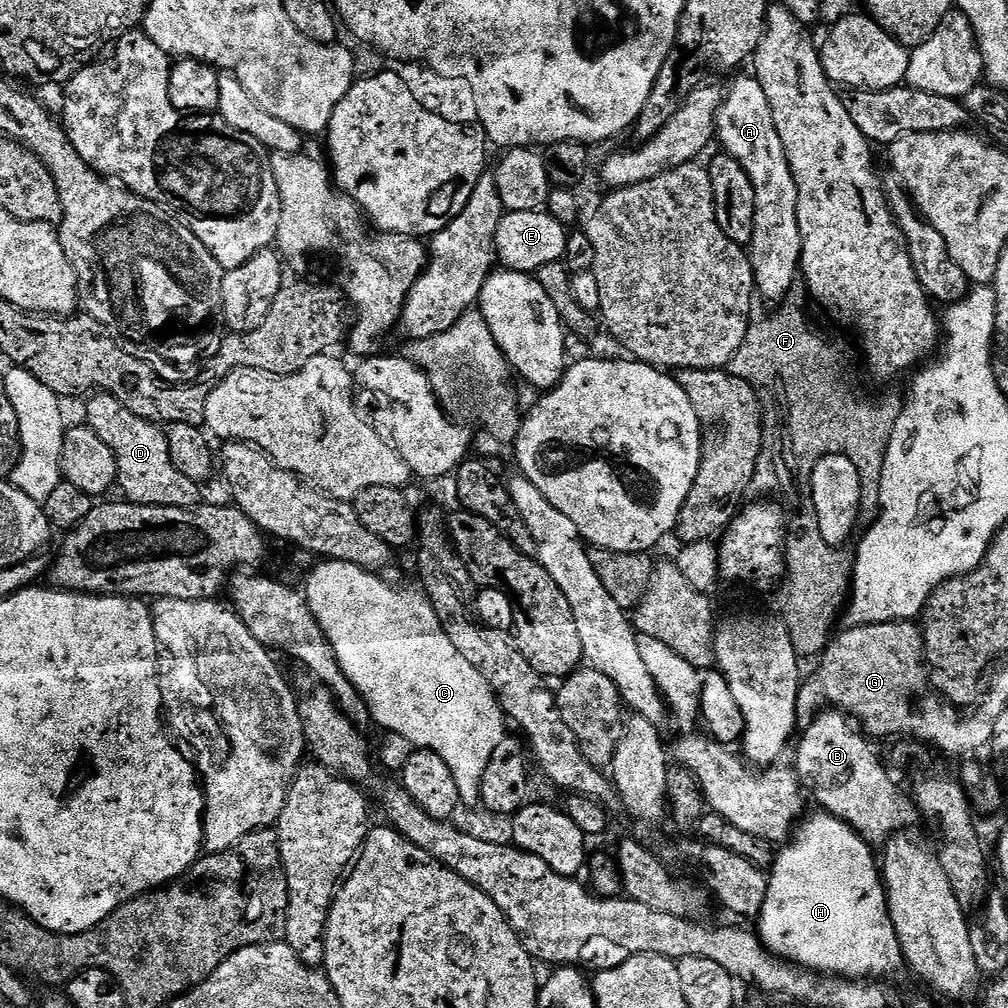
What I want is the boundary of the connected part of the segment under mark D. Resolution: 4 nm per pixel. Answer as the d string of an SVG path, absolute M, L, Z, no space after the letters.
M107 394L93 395L87 401L87 406L87 426L113 452L117 460L118 488L128 495L125 497L131 503L167 508L194 508L201 503L201 485L186 478L186 474L178 474L170 458L168 437L161 425L138 418L138 414L130 414L130 410L126 410L118 398Z

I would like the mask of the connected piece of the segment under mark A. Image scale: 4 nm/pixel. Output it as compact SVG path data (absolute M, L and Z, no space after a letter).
M755 75L740 76L726 88L720 112L716 115L716 136L718 144L720 140L724 147L721 149L746 170L754 186L756 213L750 259L756 292L768 300L783 301L797 283L800 248L804 244L798 226L798 190L786 162L782 138L778 138L778 126L774 126L774 114L770 114L770 102L766 102L766 90L762 90Z

